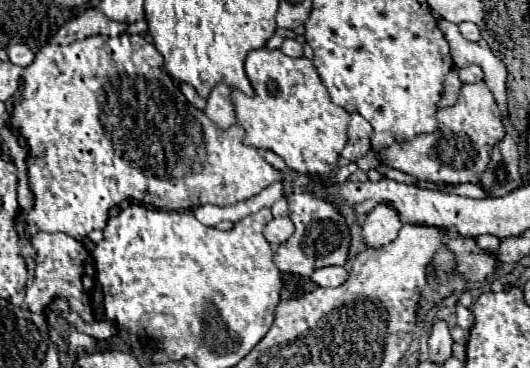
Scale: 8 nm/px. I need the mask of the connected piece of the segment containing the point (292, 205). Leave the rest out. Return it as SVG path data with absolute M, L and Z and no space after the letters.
M294 191L288 197L288 215L296 225L292 237L280 245L274 253L274 263L282 273L310 277L314 269L328 267L328 265L344 265L350 245L350 231L344 217L322 197L314 193Z

